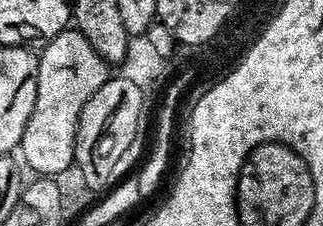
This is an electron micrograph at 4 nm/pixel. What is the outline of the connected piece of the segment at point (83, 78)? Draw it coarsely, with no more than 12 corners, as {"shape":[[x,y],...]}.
{"shape":[[81,32],[38,56],[19,155],[40,178],[76,159],[76,131],[110,65]]}

